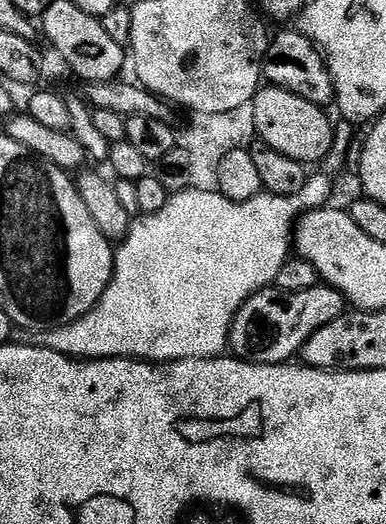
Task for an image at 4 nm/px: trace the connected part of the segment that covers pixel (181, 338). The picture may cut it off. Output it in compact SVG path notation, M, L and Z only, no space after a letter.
M312 172L308 176L305 187L301 187L301 191L297 191L297 195L282 197L281 195L273 195L264 191L245 203L237 203L236 201L225 199L218 192L210 193L193 188L186 189L184 193L173 193L165 203L164 209L157 211L157 215L149 215L148 217L139 215L132 220L131 229L127 232L126 237L118 242L115 249L115 273L111 277L109 287L93 308L85 316L73 323L62 325L59 329L52 329L50 333L38 334L37 344L42 349L52 349L66 357L74 357L84 361L105 361L108 357L126 357L148 363L170 363L172 361L200 361L210 357L224 356L229 349L231 324L235 321L237 311L241 311L243 304L254 293L260 293L262 289L274 286L277 279L277 271L281 271L281 267L287 262L287 258L292 256L293 230L299 218L311 209L321 209L328 204L331 197L332 184L332 178L327 178L323 173Z

